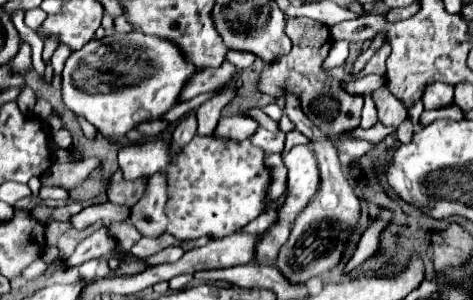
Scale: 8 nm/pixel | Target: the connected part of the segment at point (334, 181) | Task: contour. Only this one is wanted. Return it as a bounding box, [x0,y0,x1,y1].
[276,93,360,283]

